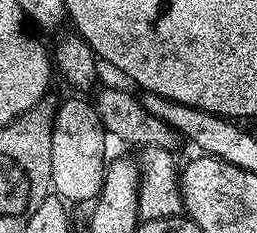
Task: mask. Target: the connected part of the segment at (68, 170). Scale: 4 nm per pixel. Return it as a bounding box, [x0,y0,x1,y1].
[50,99,106,204]

